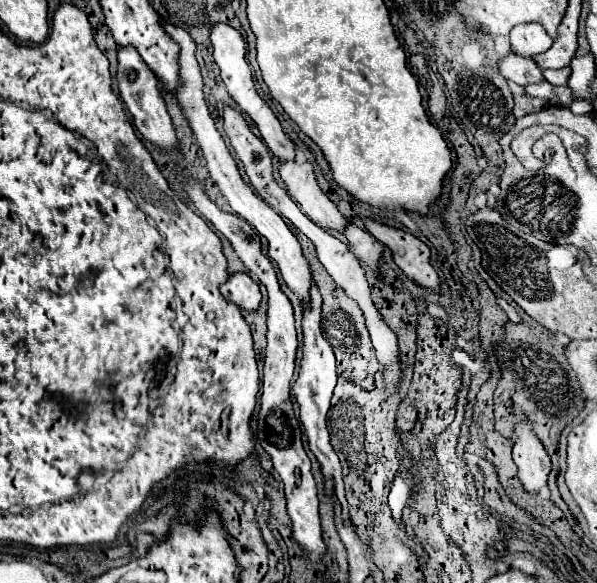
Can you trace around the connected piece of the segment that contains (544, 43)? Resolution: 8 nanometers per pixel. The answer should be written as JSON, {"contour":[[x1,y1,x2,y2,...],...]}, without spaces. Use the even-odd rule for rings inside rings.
{"contour":[[526,23,526,25,516,25,510,31,510,45,512,51,520,57,536,57,540,53,546,53,552,47,552,39,544,31,542,25,538,23]]}

